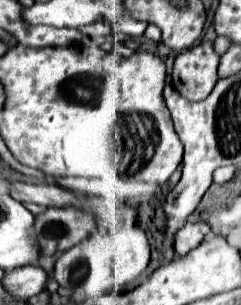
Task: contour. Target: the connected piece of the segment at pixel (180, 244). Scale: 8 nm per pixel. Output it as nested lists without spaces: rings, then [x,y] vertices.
[[[187,222],[181,230],[175,232],[175,238],[173,238],[173,250],[175,250],[175,254],[185,256],[193,248],[197,248],[203,242],[203,238],[209,234],[209,230],[211,228],[207,224],[203,224],[203,222],[197,222],[197,224]]]

